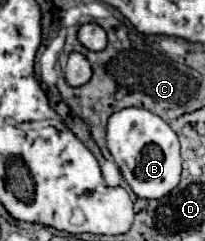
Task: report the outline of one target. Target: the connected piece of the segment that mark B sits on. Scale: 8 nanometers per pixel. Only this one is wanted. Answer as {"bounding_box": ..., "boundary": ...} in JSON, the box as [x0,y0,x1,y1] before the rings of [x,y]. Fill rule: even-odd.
{"bounding_box":[106,107,182,199],"boundary":[[[128,107],[116,111],[108,119],[106,127],[106,145],[120,167],[126,183],[130,189],[142,199],[162,199],[170,193],[182,173],[182,159],[180,159],[180,143],[176,133],[164,123],[158,115],[142,109],[142,107]]]}

